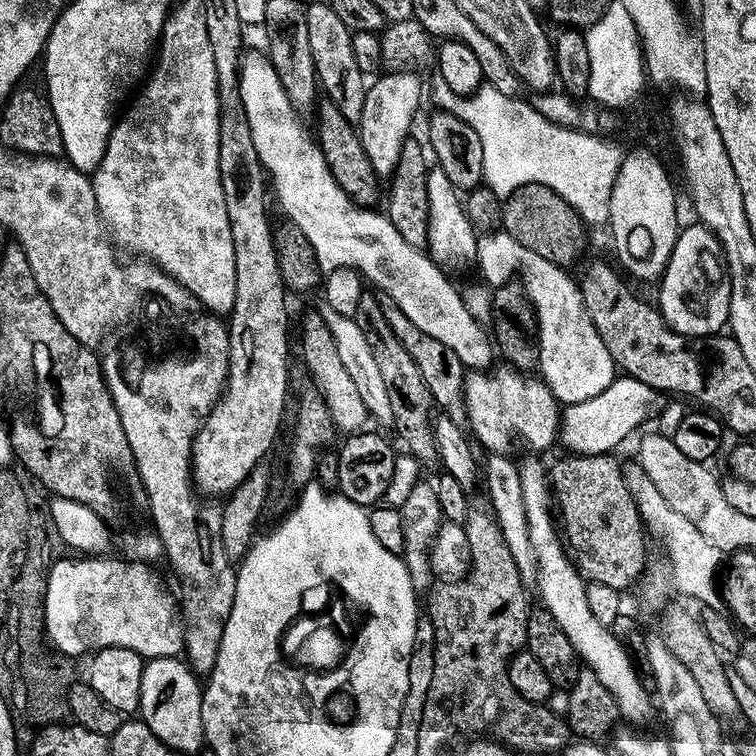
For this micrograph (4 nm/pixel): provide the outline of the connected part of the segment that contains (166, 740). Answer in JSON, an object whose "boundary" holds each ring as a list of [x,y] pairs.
{"boundary":[[[154,656],[142,670],[138,716],[166,746],[178,754],[196,752],[205,747],[202,730],[202,684],[197,673],[183,659],[174,656]]]}

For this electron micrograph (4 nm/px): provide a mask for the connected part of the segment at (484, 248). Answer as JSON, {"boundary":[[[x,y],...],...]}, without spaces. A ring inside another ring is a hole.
{"boundary":[[[488,230],[479,237],[476,259],[481,274],[489,280],[487,283],[492,286],[509,283],[516,271],[520,270],[522,272],[520,286],[526,293],[537,316],[537,336],[540,346],[538,370],[557,400],[566,406],[577,404],[578,402],[592,400],[610,386],[616,377],[613,356],[606,348],[606,344],[585,306],[579,283],[573,278],[573,275],[571,278],[567,273],[569,271],[563,265],[542,258],[540,254],[536,254],[528,247],[522,246],[509,232],[503,230]]]}

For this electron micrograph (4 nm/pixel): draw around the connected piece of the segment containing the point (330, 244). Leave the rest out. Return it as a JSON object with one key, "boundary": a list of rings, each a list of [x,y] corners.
{"boundary":[[[263,51],[246,52],[238,60],[238,79],[242,106],[246,110],[246,122],[250,122],[250,134],[254,137],[254,150],[258,150],[258,158],[270,179],[271,191],[275,199],[276,196],[280,199],[281,210],[288,215],[287,219],[295,224],[312,248],[316,256],[317,269],[324,274],[336,268],[355,268],[364,274],[372,271],[372,280],[385,292],[383,295],[393,300],[419,330],[430,334],[431,338],[438,338],[443,345],[454,350],[454,354],[458,354],[458,358],[464,363],[465,369],[491,369],[494,364],[493,341],[489,333],[488,336],[484,333],[485,325],[470,314],[461,289],[456,289],[448,281],[449,273],[436,264],[427,251],[406,242],[383,211],[372,212],[376,210],[356,204],[344,193],[342,186],[338,186],[338,182],[330,174],[326,158],[320,152],[320,145],[310,135],[309,129],[307,132],[300,125],[301,117],[292,109],[290,98],[286,98],[286,90],[271,60]]]}

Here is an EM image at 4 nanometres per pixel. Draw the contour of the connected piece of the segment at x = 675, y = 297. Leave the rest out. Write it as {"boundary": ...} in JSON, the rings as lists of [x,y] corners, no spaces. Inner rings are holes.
{"boundary":[[[693,222],[689,228],[679,229],[672,257],[664,267],[664,274],[658,281],[660,301],[658,307],[664,320],[673,330],[683,336],[710,336],[719,333],[728,324],[730,310],[731,278],[728,276],[728,262],[719,238],[708,227],[700,222]]]}

